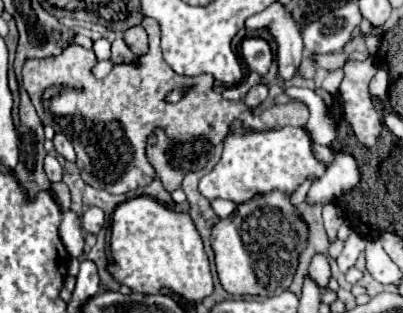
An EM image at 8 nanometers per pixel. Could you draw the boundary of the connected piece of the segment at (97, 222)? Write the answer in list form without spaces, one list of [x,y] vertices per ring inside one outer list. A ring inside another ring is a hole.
[[[90,208],[88,212],[82,214],[82,228],[90,234],[98,234],[104,226],[104,210],[100,208]]]

